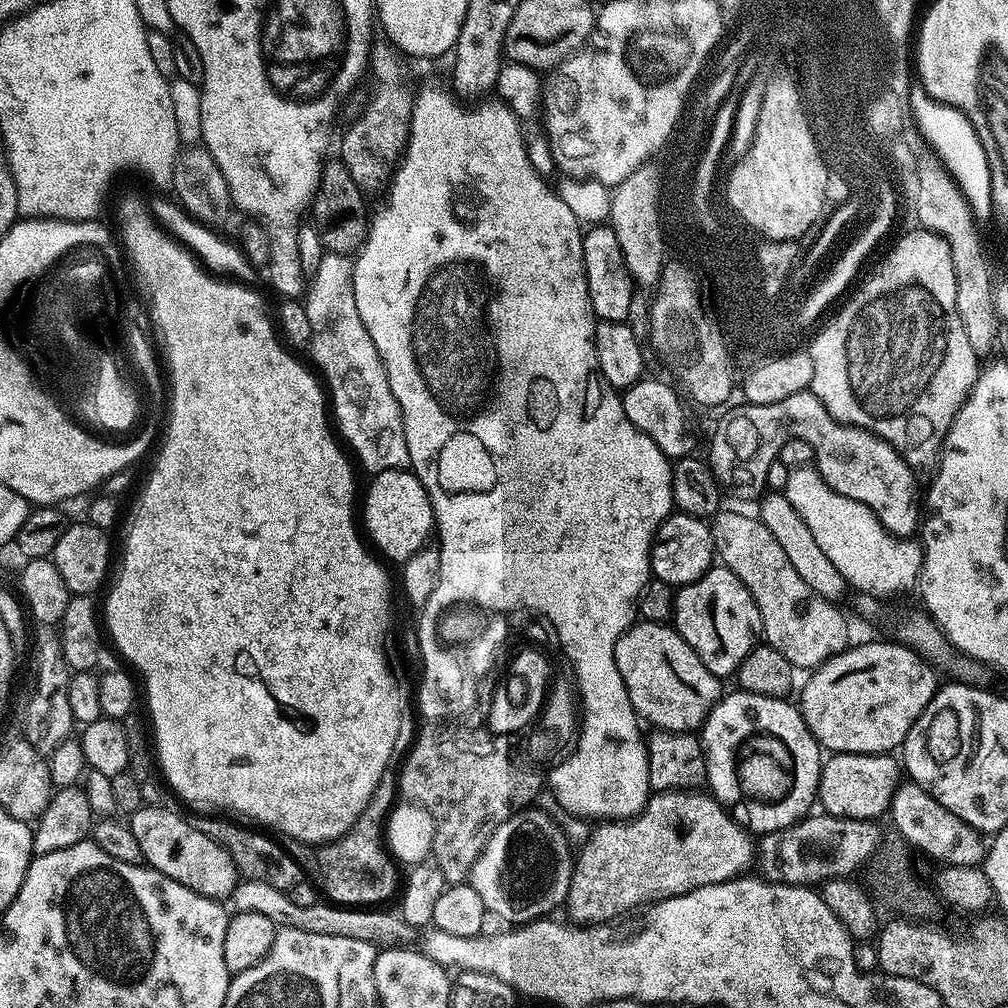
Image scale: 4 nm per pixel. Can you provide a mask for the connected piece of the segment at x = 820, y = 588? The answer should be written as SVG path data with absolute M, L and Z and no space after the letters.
M769 491L759 501L759 504L758 518L764 523L766 530L770 530L770 534L774 534L774 538L778 538L778 546L782 546L782 551L786 553L786 558L790 558L794 570L798 570L798 578L802 578L802 582L806 582L806 586L817 596L833 602L839 601L839 596L843 592L849 591L848 584L842 578L842 574L838 574L838 570L834 570L834 562L830 562L830 558L826 558L826 554L819 548L818 542L814 542L814 534L810 534L810 526L806 526L802 514L798 514L798 510L794 510L794 506L790 506L783 491Z

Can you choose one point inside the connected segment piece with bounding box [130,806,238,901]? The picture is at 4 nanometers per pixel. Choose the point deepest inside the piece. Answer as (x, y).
(170, 844)

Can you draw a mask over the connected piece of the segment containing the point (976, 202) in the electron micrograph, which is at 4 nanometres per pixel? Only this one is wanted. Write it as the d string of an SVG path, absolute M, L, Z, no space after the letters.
M919 82L909 87L907 96L912 108L915 127L958 185L969 211L976 208L994 208L989 160L986 158L986 152L982 148L981 139L978 138L973 124L958 109L934 99Z

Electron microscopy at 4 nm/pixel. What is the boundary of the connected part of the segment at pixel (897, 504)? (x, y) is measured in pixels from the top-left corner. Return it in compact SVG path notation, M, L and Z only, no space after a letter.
M802 390L769 404L742 403L715 421L714 427L716 433L712 436L712 446L708 456L706 455L707 461L719 483L725 489L733 488L742 499L755 501L765 491L767 471L770 464L779 457L782 446L786 446L788 440L801 440L810 442L816 455L814 467L833 490L846 498L862 502L862 506L866 506L880 519L890 535L899 538L912 538L917 535L922 524L922 496L921 493L920 496L916 493L917 473L882 437L834 419L811 390Z

